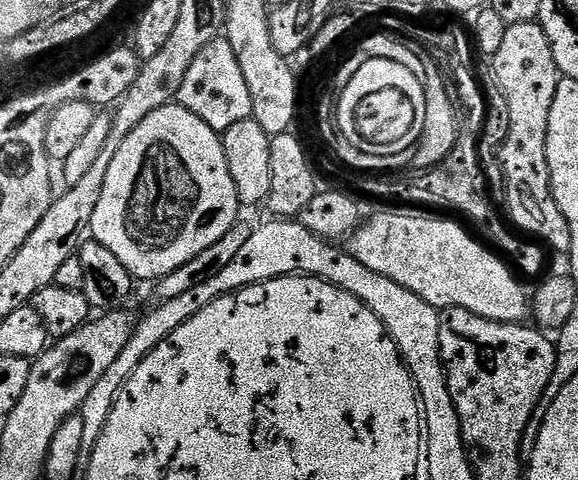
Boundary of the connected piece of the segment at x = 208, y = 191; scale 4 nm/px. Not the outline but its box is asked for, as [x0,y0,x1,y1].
[90,104,240,280]

